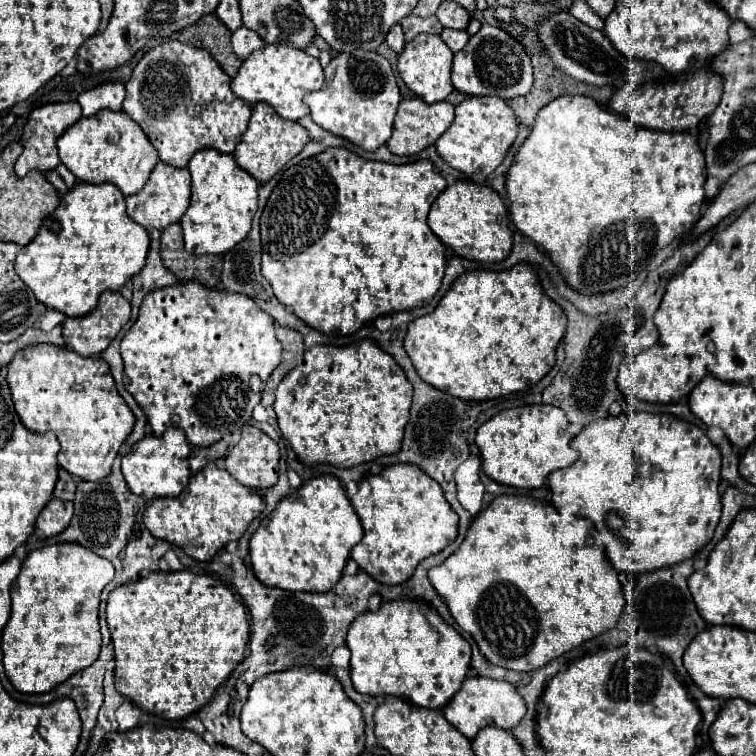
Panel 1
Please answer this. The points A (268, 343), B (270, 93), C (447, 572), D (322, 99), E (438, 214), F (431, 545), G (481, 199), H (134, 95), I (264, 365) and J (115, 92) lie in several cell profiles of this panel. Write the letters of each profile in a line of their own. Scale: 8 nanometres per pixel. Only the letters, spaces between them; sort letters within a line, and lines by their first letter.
A I
B
C
D
E G
F
H
J

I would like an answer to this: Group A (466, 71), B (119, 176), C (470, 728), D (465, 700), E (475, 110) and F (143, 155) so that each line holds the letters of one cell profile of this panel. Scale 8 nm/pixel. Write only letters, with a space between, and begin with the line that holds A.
A
B F
C D
E

